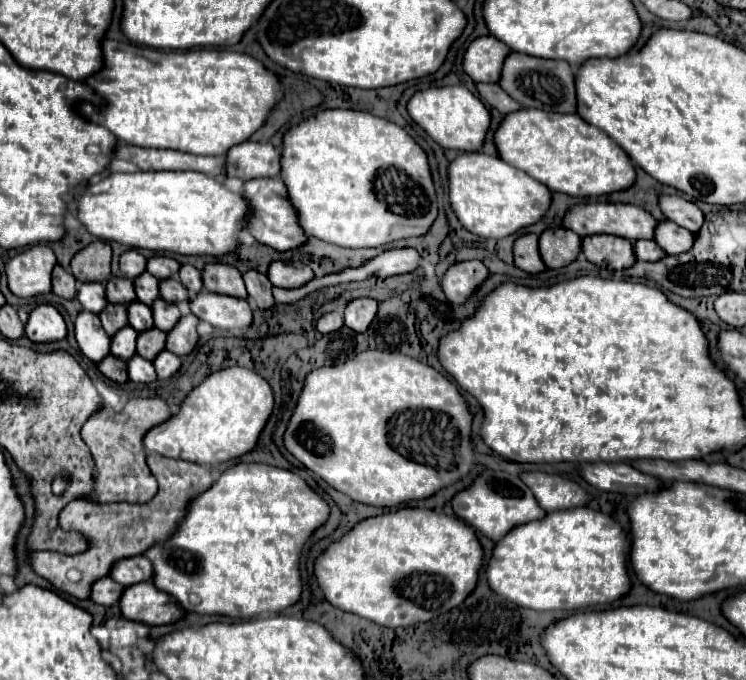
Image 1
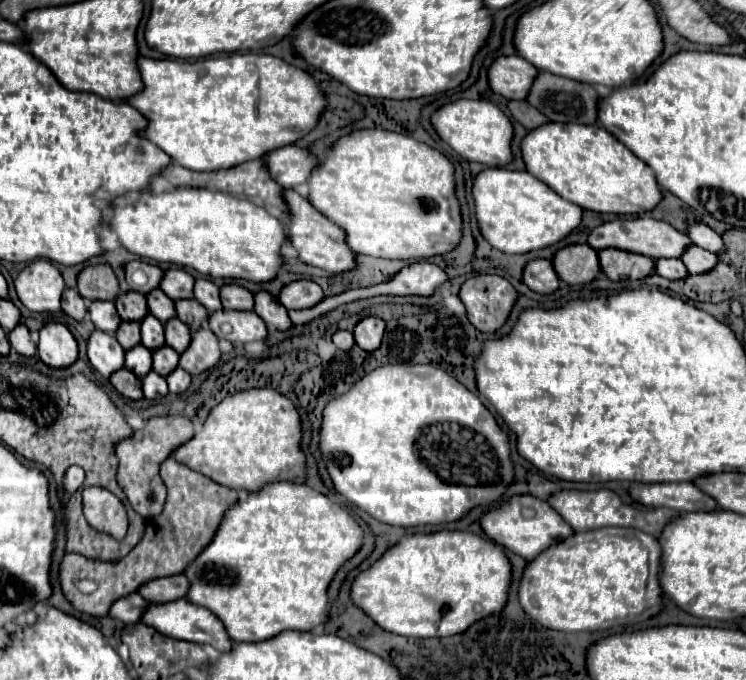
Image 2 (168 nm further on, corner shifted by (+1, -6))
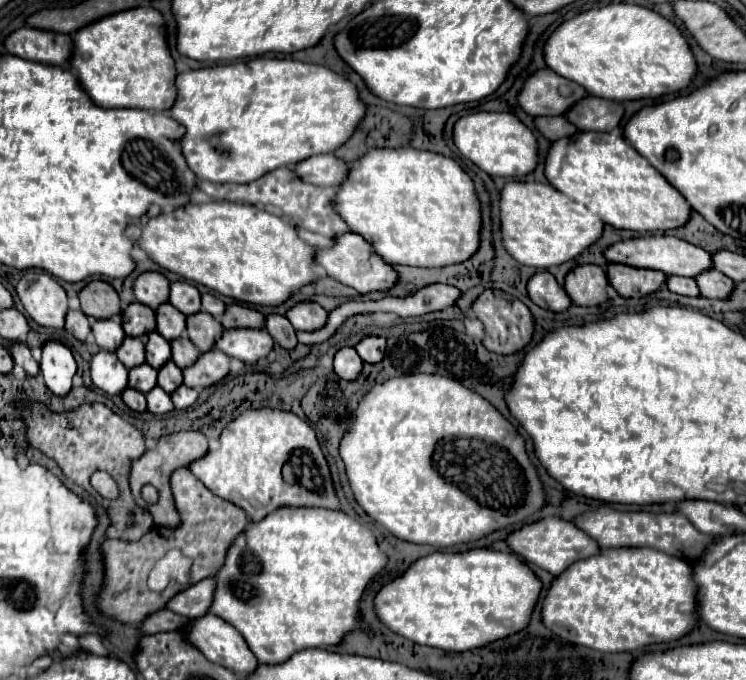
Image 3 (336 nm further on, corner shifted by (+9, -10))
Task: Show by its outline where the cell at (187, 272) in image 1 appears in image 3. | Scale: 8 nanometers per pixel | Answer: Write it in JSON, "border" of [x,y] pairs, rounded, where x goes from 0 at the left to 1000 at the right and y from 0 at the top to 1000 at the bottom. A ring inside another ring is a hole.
{"border":[[[273,431],[271,434],[271,457],[276,457],[276,460],[287,463],[290,469],[295,469],[295,463],[300,460],[300,446],[292,437],[287,437],[284,431]]]}

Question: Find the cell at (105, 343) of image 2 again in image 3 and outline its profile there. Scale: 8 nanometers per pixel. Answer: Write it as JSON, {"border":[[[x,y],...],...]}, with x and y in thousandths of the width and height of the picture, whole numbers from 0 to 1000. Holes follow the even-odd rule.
{"border":[[[134,513],[121,531],[121,551],[131,572],[158,581],[172,566],[172,543],[155,528],[153,516]]]}

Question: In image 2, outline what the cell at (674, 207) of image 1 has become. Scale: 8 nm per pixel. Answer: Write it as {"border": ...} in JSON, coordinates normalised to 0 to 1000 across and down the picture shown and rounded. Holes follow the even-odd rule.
{"border":[[[925,325],[922,334],[925,334],[922,349],[925,349],[933,360],[938,360],[941,366],[954,369],[957,375],[962,375],[962,369],[971,369],[968,349],[965,349],[962,343],[957,343],[952,334],[946,334],[946,331],[941,331],[941,328],[933,328],[933,325]]]}

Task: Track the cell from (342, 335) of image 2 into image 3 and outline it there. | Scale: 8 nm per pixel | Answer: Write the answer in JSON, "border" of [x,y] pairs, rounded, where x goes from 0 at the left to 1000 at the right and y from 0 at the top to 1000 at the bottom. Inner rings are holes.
{"border":[[[458,510],[448,522],[448,546],[458,557],[477,557],[485,546],[485,528],[475,510]]]}

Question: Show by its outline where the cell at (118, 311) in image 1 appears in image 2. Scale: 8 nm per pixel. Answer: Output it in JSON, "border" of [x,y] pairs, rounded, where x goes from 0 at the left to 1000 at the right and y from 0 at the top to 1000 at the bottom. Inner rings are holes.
{"border":[[[164,475],[161,487],[155,487],[155,499],[169,516],[188,507],[188,475]]]}

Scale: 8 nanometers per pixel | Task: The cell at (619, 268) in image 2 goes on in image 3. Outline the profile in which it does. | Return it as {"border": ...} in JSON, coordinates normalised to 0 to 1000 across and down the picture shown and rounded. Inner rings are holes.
{"border":[[[815,387],[812,404],[815,404],[815,416],[834,437],[863,437],[866,431],[879,428],[893,413],[893,404],[885,399],[850,396],[828,387]]]}

